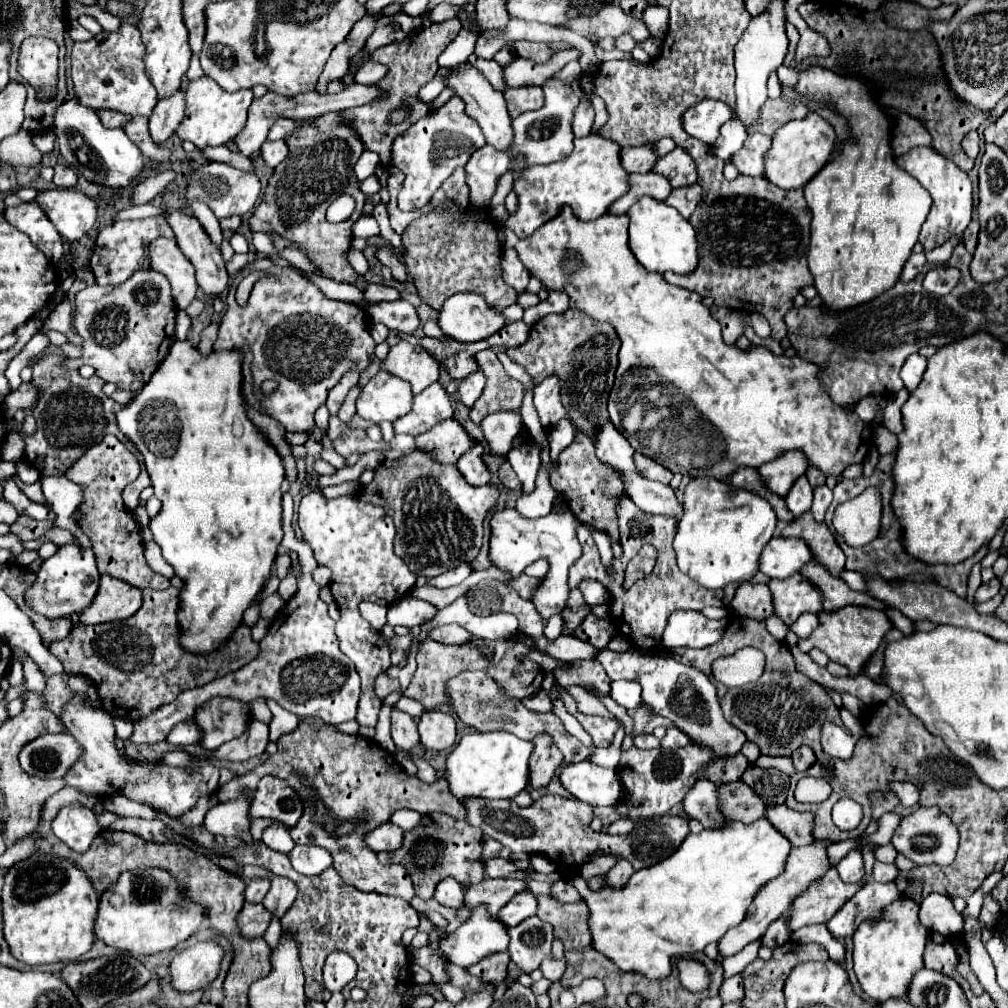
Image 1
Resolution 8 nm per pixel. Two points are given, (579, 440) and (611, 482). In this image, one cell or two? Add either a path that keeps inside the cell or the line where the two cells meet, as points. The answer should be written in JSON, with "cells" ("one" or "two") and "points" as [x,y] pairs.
{"cells":"one","points":[[585,443],[599,469]]}

